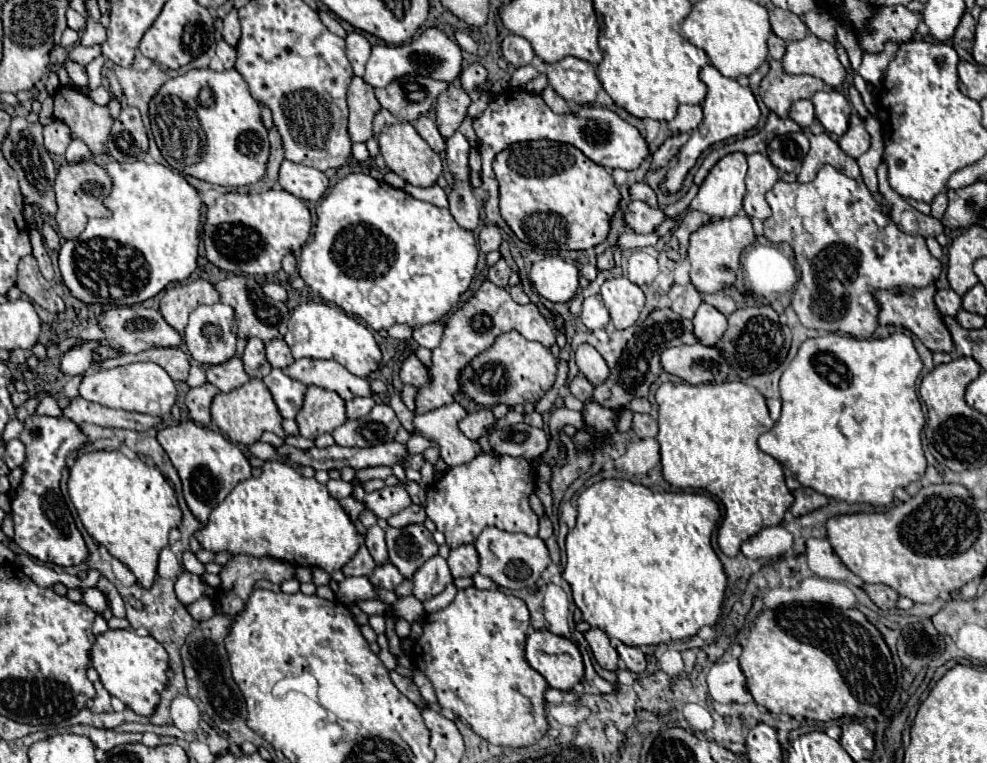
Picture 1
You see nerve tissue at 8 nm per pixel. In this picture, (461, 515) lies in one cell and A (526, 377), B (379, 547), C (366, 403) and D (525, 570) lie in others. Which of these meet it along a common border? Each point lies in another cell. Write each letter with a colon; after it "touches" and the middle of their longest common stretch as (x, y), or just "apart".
A: apart
B: apart
C: apart
D: touches (504, 530)

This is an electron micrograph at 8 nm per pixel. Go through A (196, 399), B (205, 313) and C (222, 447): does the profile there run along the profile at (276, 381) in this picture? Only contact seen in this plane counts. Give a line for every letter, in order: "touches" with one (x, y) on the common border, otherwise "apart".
A: apart
B: apart
C: apart

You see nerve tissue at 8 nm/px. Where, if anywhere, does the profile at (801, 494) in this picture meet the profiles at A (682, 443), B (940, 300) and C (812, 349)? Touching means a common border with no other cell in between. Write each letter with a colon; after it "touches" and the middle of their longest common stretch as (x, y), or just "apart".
A: touches (792, 501)
B: apart
C: touches (816, 491)

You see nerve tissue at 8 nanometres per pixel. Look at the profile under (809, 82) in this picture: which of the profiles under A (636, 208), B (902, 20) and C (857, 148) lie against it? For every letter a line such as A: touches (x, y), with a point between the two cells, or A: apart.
A: apart
B: apart
C: apart

